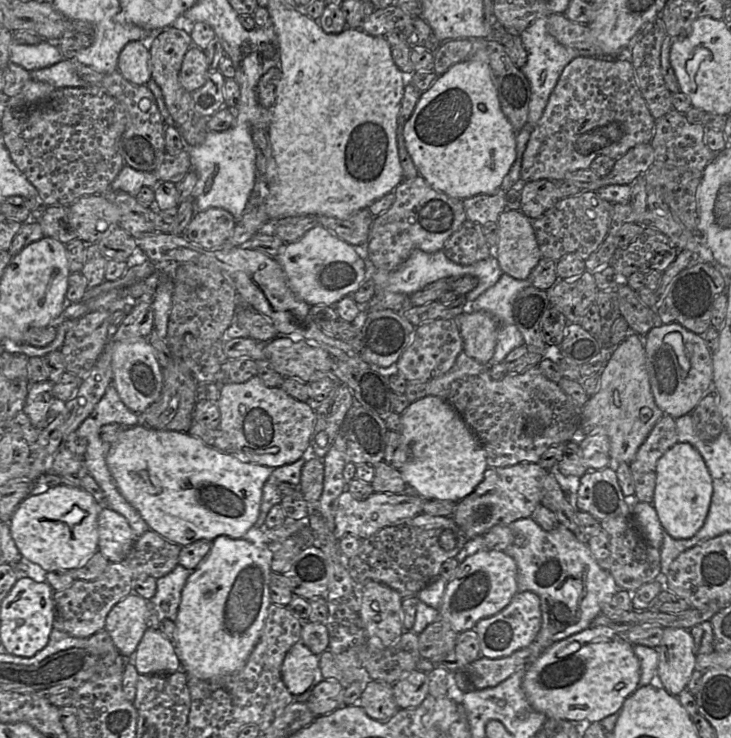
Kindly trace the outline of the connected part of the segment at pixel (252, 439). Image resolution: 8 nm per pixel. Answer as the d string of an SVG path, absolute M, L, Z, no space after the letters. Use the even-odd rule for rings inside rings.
M257 376L244 383L220 385L217 405L220 411L219 429L234 442L234 448L248 457L250 463L278 468L296 462L310 447L316 418L314 404L296 400L281 387L267 387Z

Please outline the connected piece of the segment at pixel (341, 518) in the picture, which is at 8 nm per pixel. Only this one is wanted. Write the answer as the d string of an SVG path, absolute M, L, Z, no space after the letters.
M346 489L337 500L334 536L340 540L345 535L353 535L361 540L368 539L381 529L404 523L406 520L423 513L426 499L418 496L393 493L377 493L366 500L357 500Z

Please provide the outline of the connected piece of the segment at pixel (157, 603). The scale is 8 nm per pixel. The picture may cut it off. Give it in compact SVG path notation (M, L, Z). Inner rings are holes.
M177 565L170 573L156 580L156 592L150 599L160 620L175 621L181 602L182 590L192 571Z

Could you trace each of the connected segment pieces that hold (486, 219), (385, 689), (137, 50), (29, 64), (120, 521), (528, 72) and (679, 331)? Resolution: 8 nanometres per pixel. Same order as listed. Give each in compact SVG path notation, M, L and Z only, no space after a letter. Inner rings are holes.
M499 188L493 194L478 194L462 200L467 220L481 226L497 222L506 209L505 194L506 192Z
M381 680L370 681L365 685L359 705L370 718L380 722L390 720L399 711L393 685Z
M146 42L127 43L119 55L117 71L131 83L146 84L151 79L150 53Z
M12 40L9 46L9 62L27 71L50 67L63 59L58 47L47 40L36 45L18 44Z
M102 507L98 515L98 551L109 562L123 562L131 551L136 536L127 519L108 507Z
M547 16L534 20L520 34L527 52L526 64L520 68L530 85L528 123L535 126L541 118L563 69L576 58L577 51L560 44L547 30Z
M658 322L644 337L650 389L657 407L673 419L690 414L713 388L712 353L705 341L678 323Z

